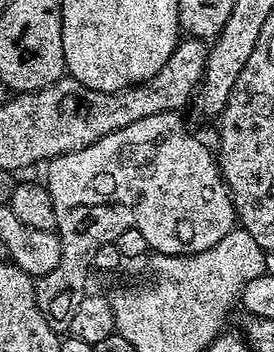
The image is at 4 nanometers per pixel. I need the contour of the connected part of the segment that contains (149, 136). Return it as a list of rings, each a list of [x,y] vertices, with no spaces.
[[[165,112],[164,114],[152,114],[149,118],[140,118],[140,122],[132,122],[132,126],[124,126],[124,130],[116,130],[112,134],[100,138],[100,142],[96,142],[92,146],[84,146],[84,150],[76,150],[58,156],[45,165],[46,177],[44,177],[44,183],[46,189],[52,194],[52,206],[56,206],[56,222],[58,223],[56,231],[58,237],[62,239],[62,261],[56,266],[56,270],[37,277],[34,289],[36,290],[36,302],[40,306],[40,314],[44,314],[44,318],[54,329],[65,329],[72,322],[72,314],[76,314],[76,309],[80,307],[80,298],[87,296],[86,267],[91,267],[92,257],[96,254],[96,250],[100,250],[100,246],[105,244],[113,244],[118,233],[123,232],[125,228],[140,230],[140,234],[144,234],[144,238],[148,238],[150,249],[160,256],[200,254],[204,250],[214,248],[216,242],[220,242],[220,238],[224,238],[229,232],[235,231],[234,203],[230,197],[230,188],[222,179],[222,171],[218,169],[215,153],[212,151],[211,145],[209,148],[204,141],[197,140],[186,129],[186,124],[180,117],[181,115],[178,112]]]

